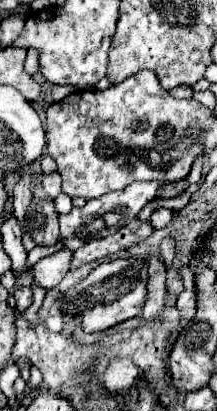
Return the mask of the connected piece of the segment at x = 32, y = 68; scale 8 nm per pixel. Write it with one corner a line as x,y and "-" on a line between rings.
30,48
28,50
27,57
24,62
24,68
31,76
39,72
39,52
37,52
36,49

